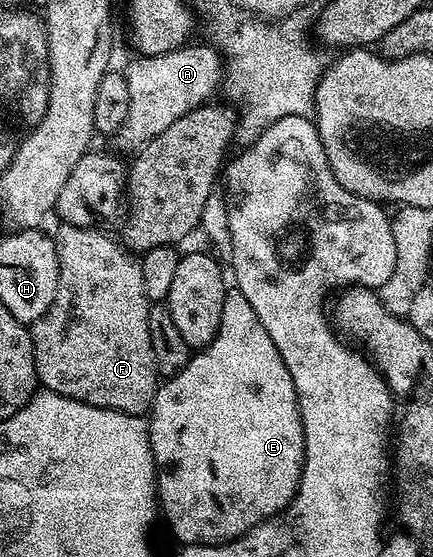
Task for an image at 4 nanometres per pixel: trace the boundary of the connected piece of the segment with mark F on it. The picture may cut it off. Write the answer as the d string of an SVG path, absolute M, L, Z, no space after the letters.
M65 223L58 227L53 232L59 259L57 294L45 314L38 316L29 328L35 351L35 379L46 391L80 400L89 406L117 410L130 416L150 413L161 377L153 358L153 342L149 342L152 301L145 294L139 260L124 250L116 237L115 241L106 236L106 231Z

